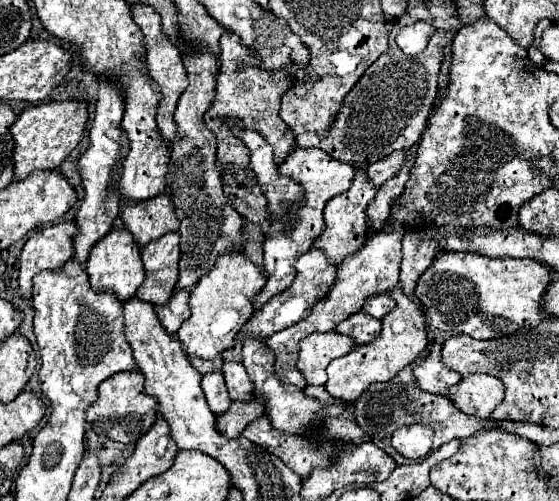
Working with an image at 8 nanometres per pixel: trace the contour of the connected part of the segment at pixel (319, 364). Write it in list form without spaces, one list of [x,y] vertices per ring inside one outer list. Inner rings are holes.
[[[314,332],[312,336],[300,342],[300,356],[298,356],[298,370],[302,372],[308,386],[322,386],[326,384],[326,366],[334,360],[344,356],[354,346],[350,336],[342,336],[338,332]]]

